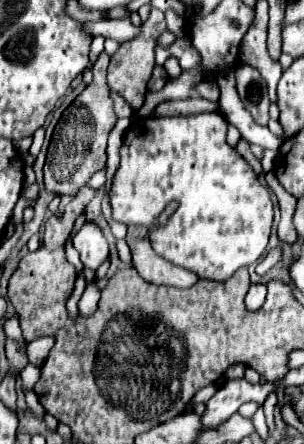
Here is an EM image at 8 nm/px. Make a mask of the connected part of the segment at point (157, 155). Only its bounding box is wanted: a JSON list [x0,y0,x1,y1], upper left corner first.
[110,111,272,281]

